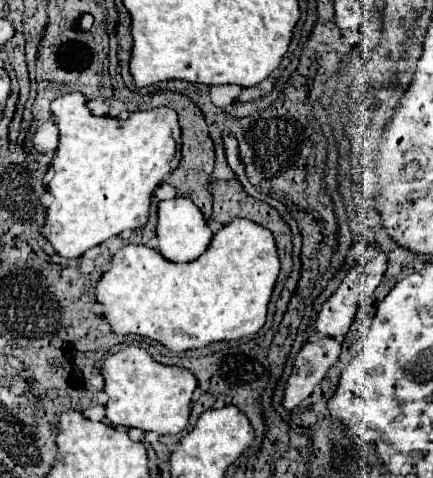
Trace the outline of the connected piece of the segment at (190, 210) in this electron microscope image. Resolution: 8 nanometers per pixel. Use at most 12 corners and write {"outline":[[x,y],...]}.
{"outline":[[190,199],[158,203],[156,251],[188,263],[212,231]]}

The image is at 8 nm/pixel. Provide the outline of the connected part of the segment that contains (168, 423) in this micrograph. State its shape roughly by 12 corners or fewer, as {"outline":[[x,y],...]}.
{"outline":[[130,345],[108,355],[106,423],[176,435],[196,379]]}

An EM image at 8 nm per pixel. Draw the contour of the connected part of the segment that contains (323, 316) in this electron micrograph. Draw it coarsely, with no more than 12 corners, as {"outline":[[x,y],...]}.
{"outline":[[348,273],[312,329],[342,341],[360,307]]}

